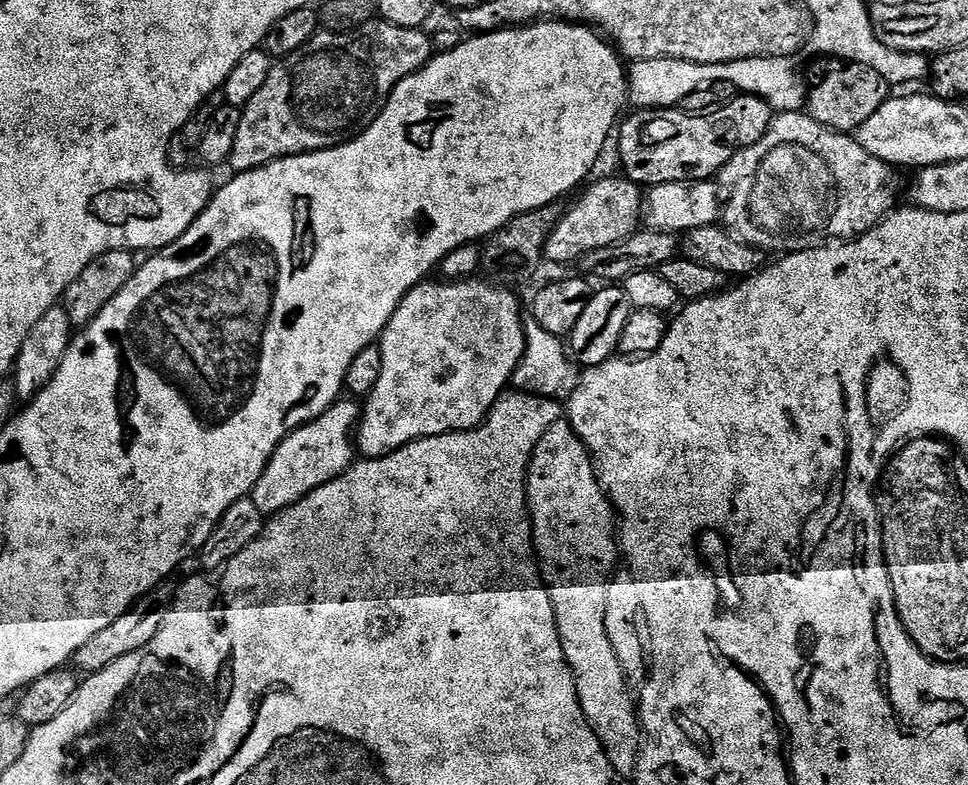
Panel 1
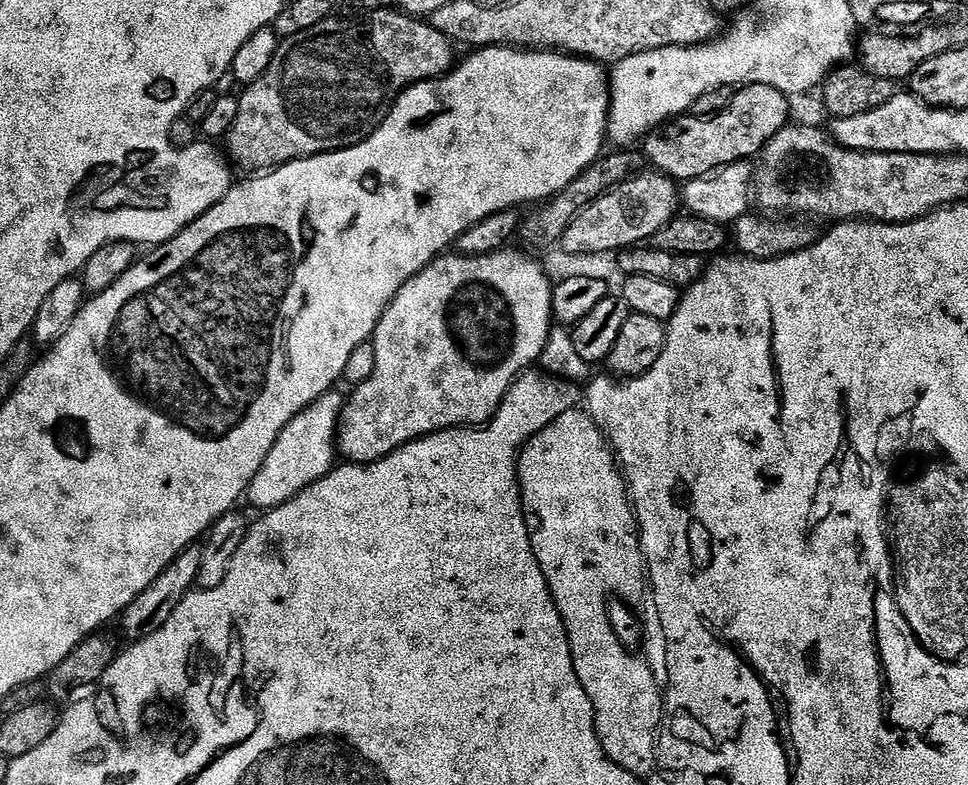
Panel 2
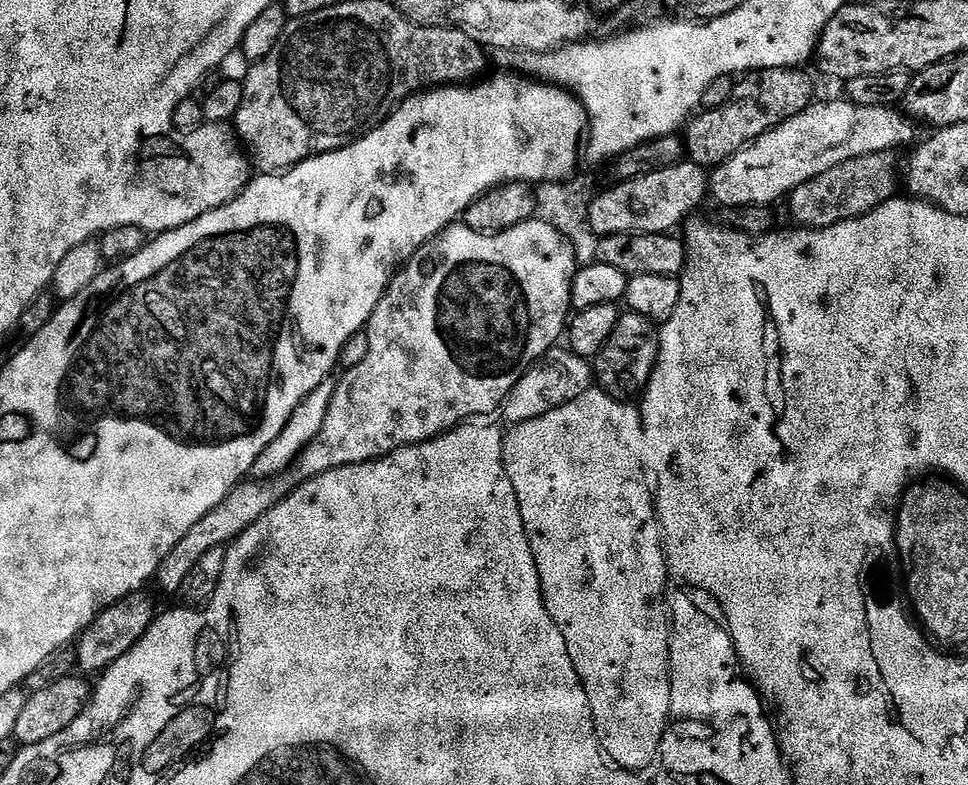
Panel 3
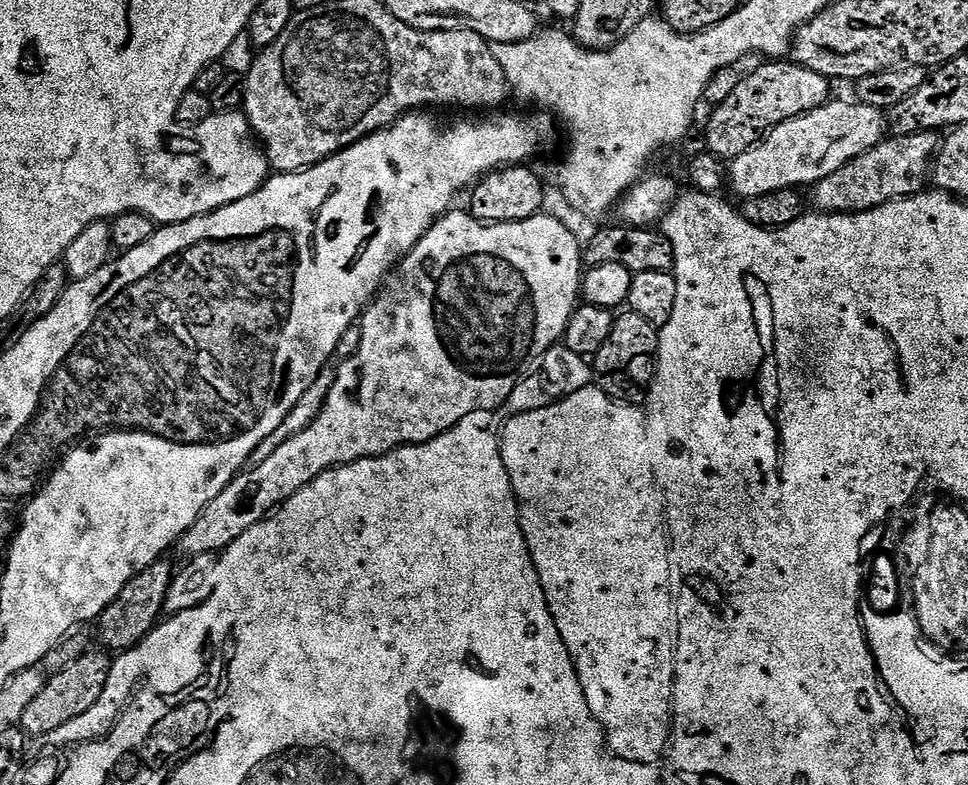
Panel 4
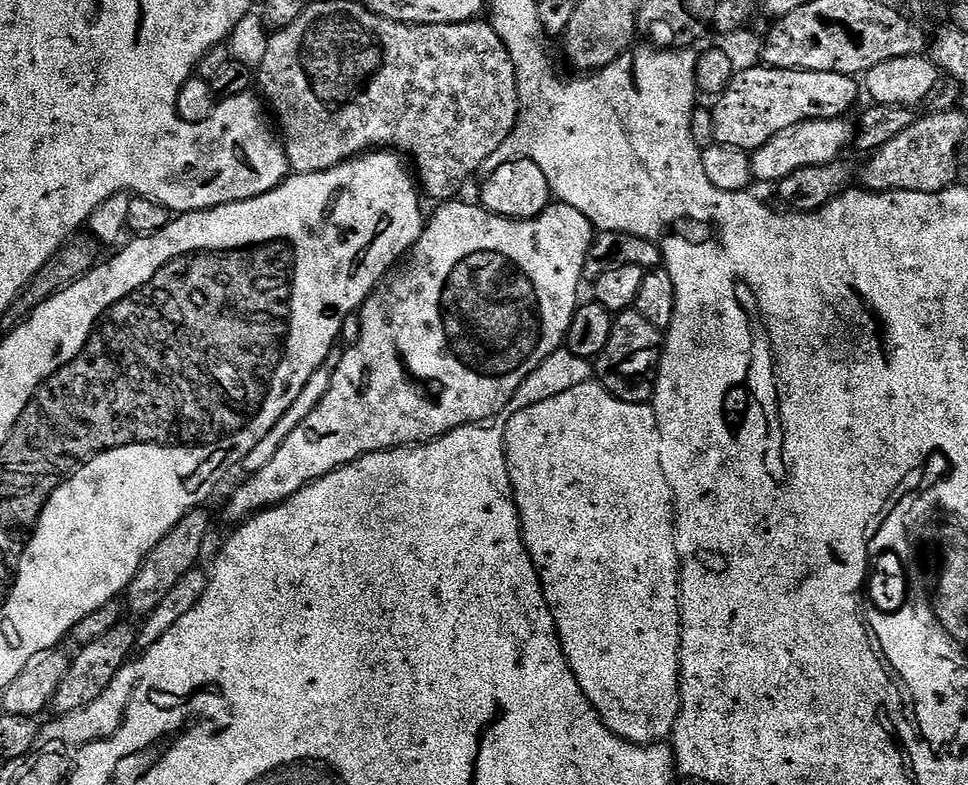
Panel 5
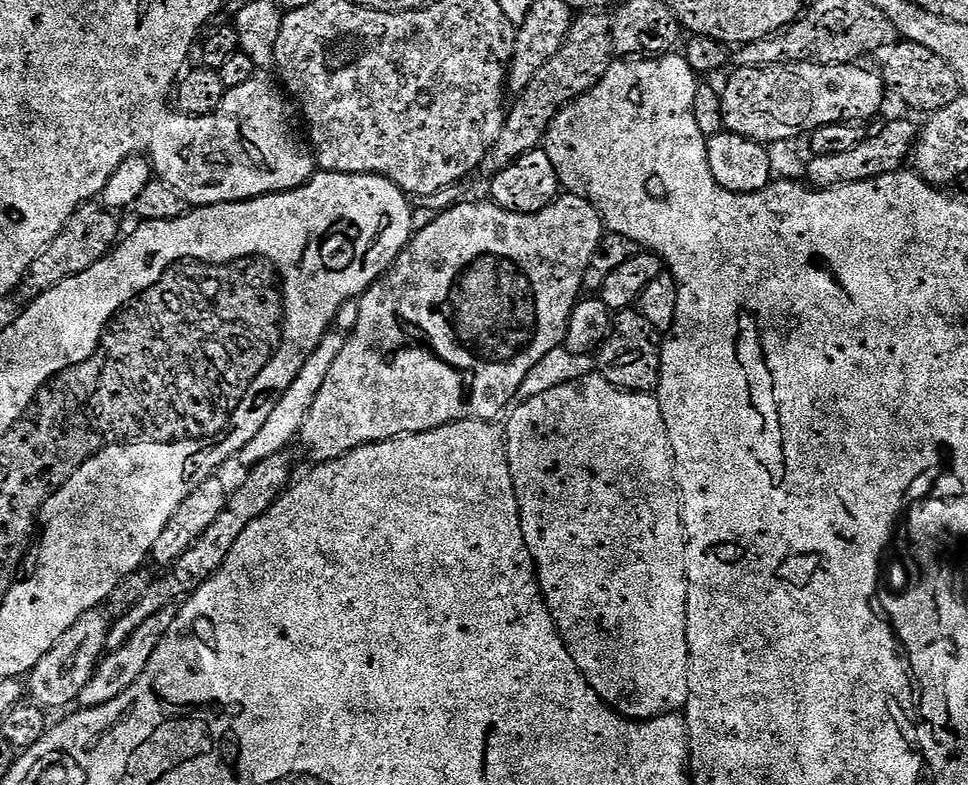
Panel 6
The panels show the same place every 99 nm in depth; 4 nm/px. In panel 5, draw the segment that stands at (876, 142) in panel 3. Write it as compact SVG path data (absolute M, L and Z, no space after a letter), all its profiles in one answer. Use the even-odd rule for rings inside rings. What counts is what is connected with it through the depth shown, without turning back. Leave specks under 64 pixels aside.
M841 118L838 120L808 120L793 128L788 128L782 134L770 138L761 148L751 153L752 175L757 181L772 180L779 182L794 170L802 166L822 166L845 155L844 151L850 148L854 140L854 124L851 119Z

